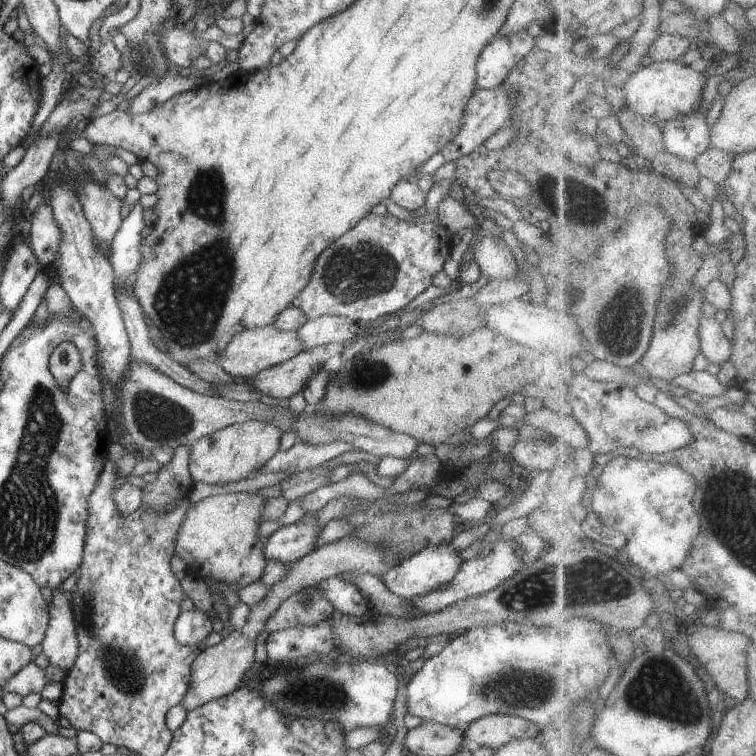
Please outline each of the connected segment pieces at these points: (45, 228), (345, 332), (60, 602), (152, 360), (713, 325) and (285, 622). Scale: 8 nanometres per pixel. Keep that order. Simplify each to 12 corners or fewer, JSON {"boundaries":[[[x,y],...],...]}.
{"boundaries":[[[49,204],[32,214],[29,245],[40,268],[54,265],[61,231]],[[338,316],[309,319],[296,334],[302,351],[357,339],[359,324]],[[53,590],[41,648],[68,672],[78,657],[72,593]],[[128,290],[115,294],[132,359],[197,394],[218,397],[153,344],[142,306]],[[713,315],[702,320],[703,354],[722,366],[734,343]],[[320,585],[285,599],[264,631],[318,625],[334,612]]]}

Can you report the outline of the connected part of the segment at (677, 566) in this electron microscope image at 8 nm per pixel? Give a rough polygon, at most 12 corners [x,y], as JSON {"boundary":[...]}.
{"boundary":[[618,455],[594,508],[640,572],[681,570],[702,534],[698,480]]}

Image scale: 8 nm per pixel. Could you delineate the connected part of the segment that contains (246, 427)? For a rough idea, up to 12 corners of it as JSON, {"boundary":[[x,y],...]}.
{"boundary":[[251,419],[190,446],[195,482],[236,484],[279,452],[274,422]]}

